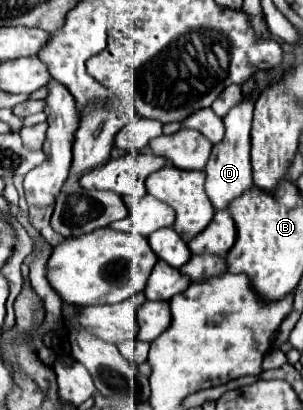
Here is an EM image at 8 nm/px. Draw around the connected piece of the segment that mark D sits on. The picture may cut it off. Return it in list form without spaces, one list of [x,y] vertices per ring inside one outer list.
[[[244,97],[224,115],[224,139],[212,147],[212,155],[206,163],[206,193],[214,209],[228,209],[228,203],[240,197],[246,189],[252,187],[252,165],[250,165],[250,123],[252,123],[254,101]]]

